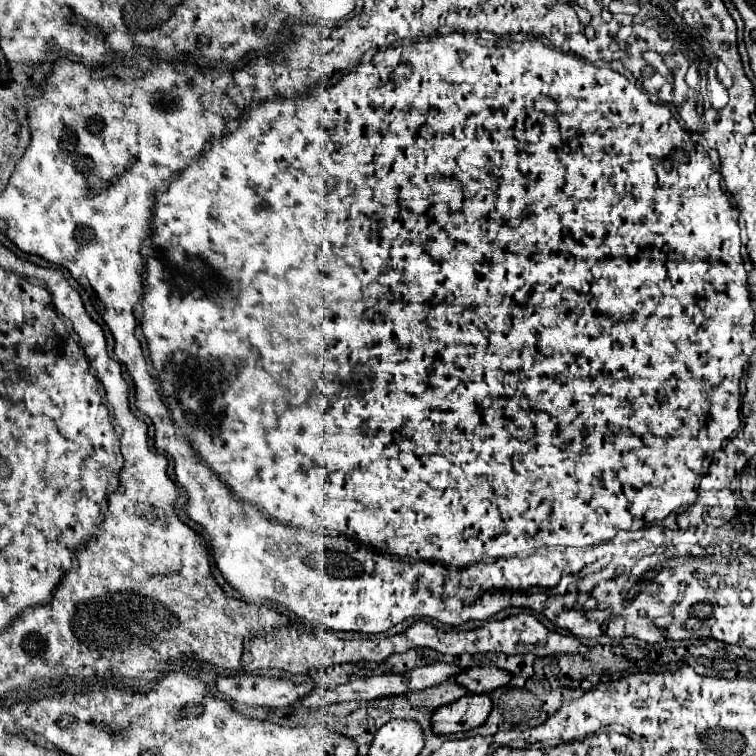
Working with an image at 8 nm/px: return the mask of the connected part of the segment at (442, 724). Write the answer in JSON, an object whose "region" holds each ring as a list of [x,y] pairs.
{"region":[[[464,695],[454,703],[438,707],[432,715],[432,731],[436,735],[448,735],[468,731],[482,725],[492,709],[488,695]]]}

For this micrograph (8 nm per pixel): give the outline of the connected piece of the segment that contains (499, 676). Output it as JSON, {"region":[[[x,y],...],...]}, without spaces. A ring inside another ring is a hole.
{"region":[[[466,667],[454,681],[470,693],[490,693],[506,685],[510,681],[510,673],[504,673],[498,667]]]}

